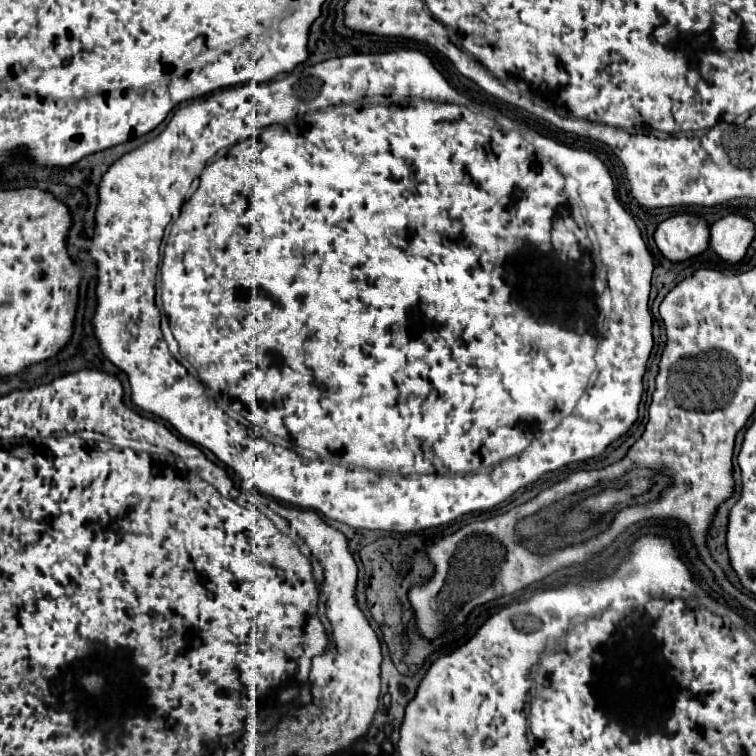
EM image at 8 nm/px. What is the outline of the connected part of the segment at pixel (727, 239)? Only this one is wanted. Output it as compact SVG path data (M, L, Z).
M729 214L711 226L709 246L725 264L737 264L745 258L745 252L755 236L755 224L741 216Z

